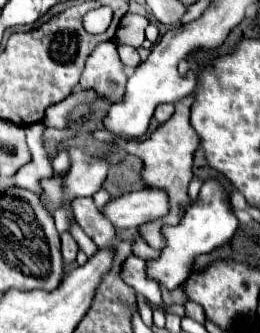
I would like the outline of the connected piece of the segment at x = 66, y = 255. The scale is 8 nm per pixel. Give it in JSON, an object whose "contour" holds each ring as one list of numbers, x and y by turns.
{"contour":[[62,234,62,258,64,264,72,264,78,252,78,244,74,242,74,238,70,234]]}

